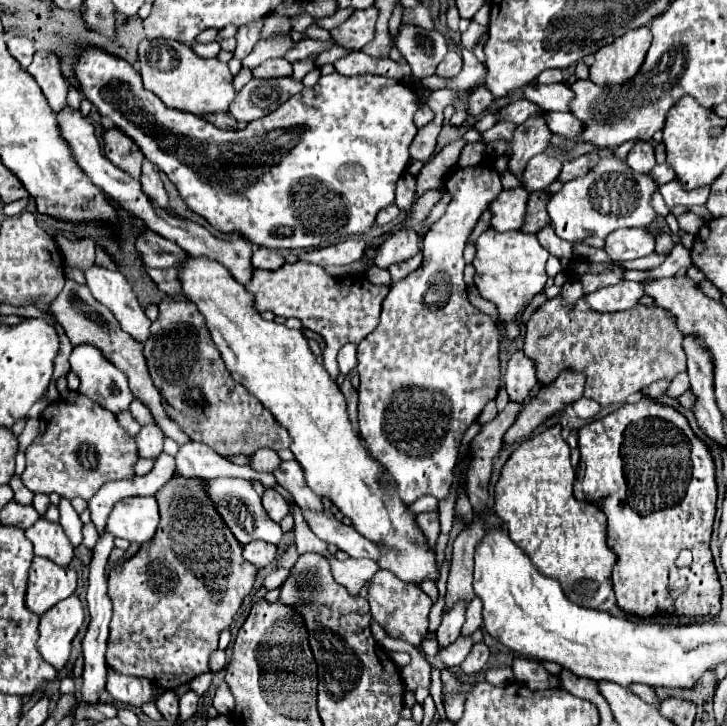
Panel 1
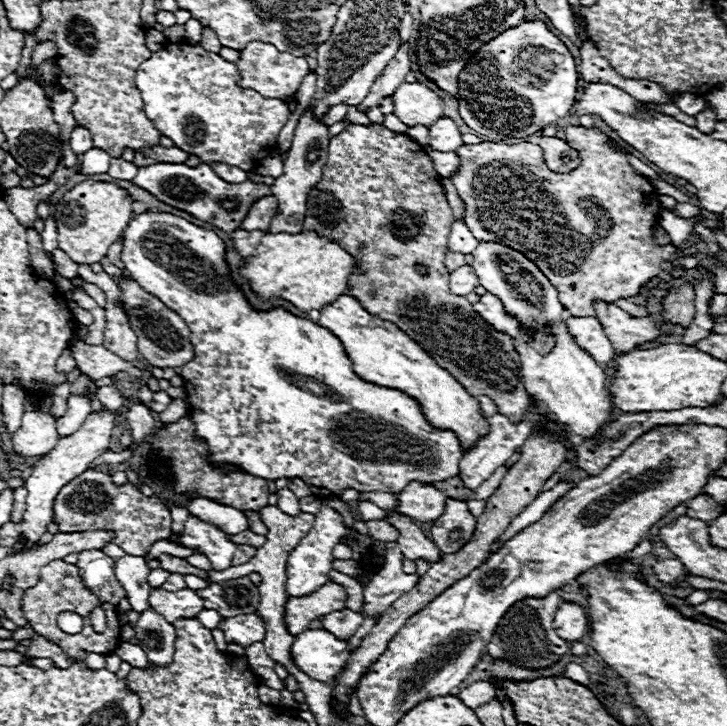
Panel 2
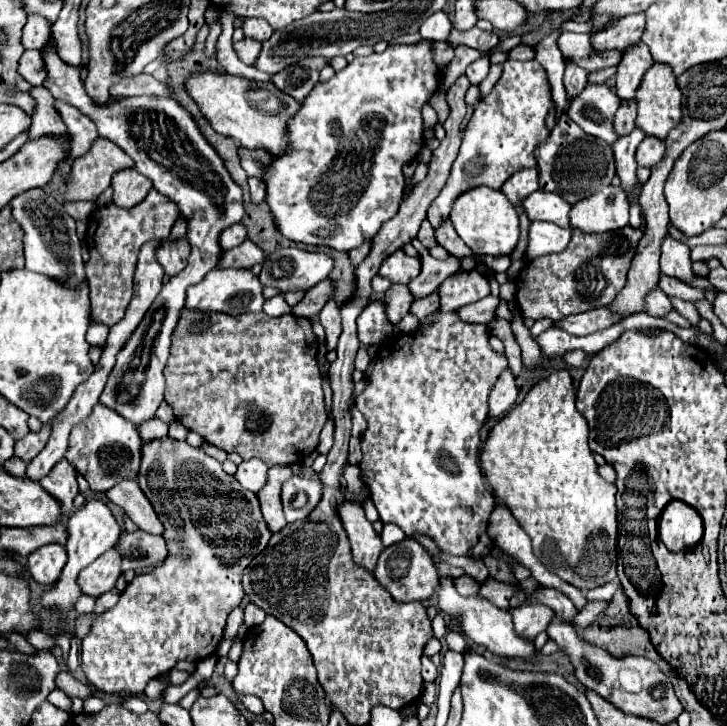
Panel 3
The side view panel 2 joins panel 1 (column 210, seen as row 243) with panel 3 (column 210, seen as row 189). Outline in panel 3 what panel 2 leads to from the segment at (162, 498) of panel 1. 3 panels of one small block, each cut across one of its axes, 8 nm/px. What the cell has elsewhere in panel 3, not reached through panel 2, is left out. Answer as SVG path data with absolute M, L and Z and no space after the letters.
M166 436L144 442L138 484L166 528L164 540L170 554L162 566L156 566L148 574L138 574L120 594L118 604L100 614L90 634L82 640L80 666L86 678L108 694L140 694L148 680L166 674L178 660L198 662L214 654L222 640L228 614L240 606L244 598L242 572L252 558L266 548L272 536L262 518L258 496L250 494L234 476L226 474L218 460L208 456L202 448L192 448L184 440Z

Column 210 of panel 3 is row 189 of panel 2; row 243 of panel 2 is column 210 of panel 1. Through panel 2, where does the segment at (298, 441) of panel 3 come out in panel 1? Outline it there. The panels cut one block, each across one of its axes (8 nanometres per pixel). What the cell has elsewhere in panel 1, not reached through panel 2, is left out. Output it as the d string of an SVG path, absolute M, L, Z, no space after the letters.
M164 296L158 306L160 316L150 326L150 338L144 342L144 358L152 382L162 394L164 410L180 430L226 458L238 454L250 456L258 448L272 448L276 452L290 448L288 430L228 372L196 304L186 296Z

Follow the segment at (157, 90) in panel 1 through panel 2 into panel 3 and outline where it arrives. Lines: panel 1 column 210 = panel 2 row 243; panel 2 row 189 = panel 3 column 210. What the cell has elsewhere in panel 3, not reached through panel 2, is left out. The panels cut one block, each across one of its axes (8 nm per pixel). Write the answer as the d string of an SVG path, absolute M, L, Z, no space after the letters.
M198 72L186 80L186 90L198 102L212 128L230 136L240 146L266 150L272 156L278 156L290 144L290 138L286 138L286 126L288 120L300 110L300 102L282 94L282 90L278 90L272 82L252 82L226 72Z

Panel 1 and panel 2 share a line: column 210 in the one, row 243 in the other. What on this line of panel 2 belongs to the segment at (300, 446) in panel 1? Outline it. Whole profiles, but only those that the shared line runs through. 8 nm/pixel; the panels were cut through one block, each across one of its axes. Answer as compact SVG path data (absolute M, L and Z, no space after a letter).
M316 232L300 234L266 234L258 244L254 256L246 258L246 268L242 276L252 284L252 290L268 300L270 296L280 296L290 300L298 310L322 310L332 304L340 294L350 290L348 276L356 268L356 258L350 256L336 242Z

